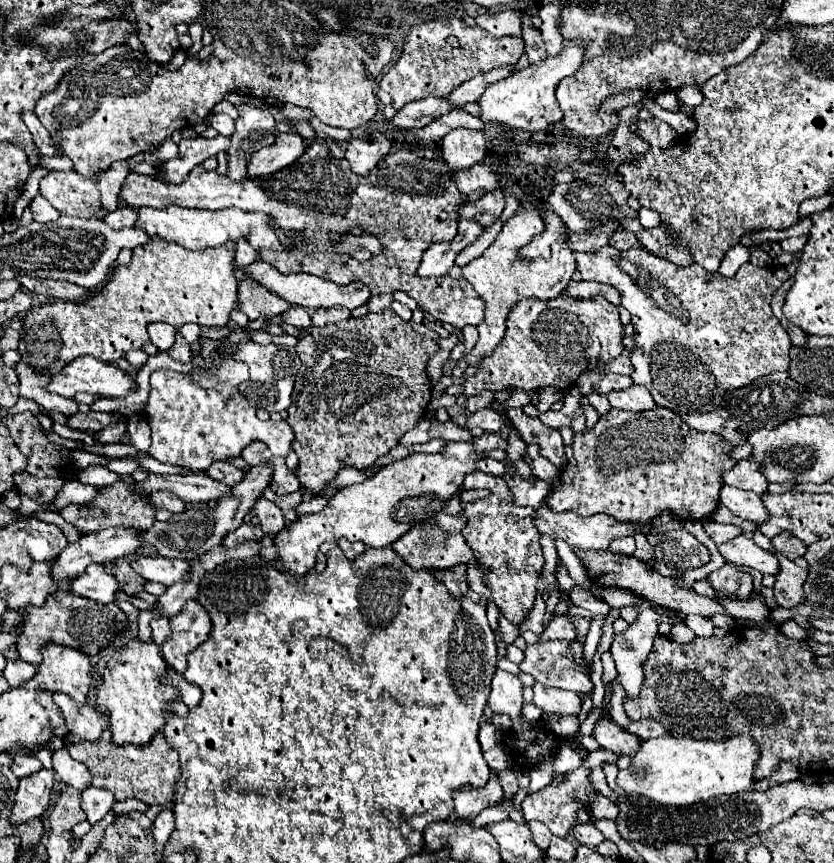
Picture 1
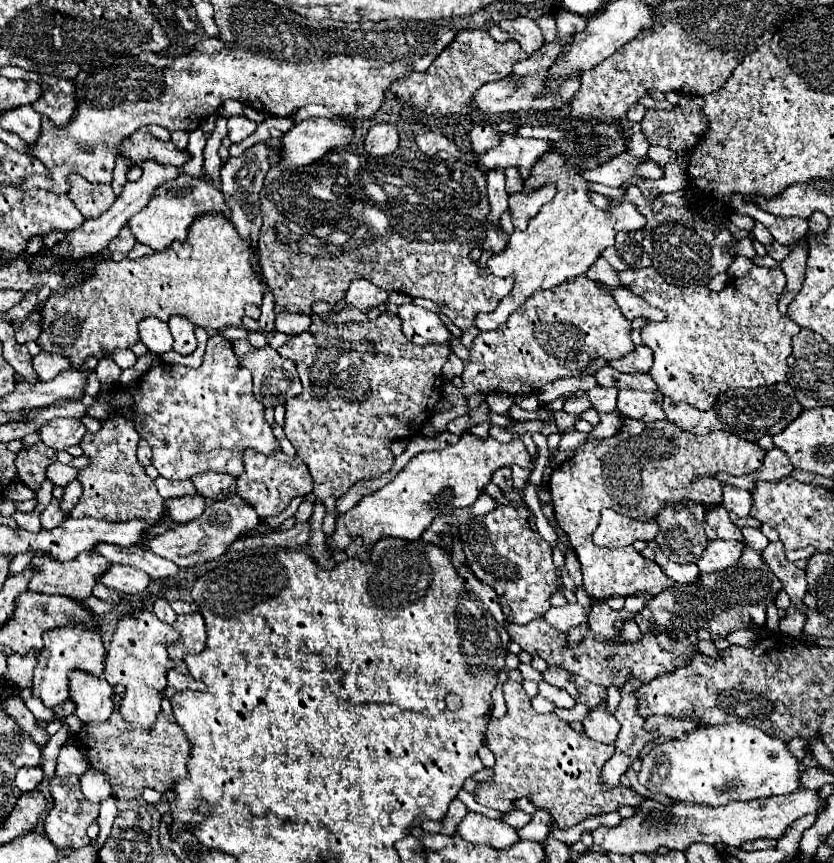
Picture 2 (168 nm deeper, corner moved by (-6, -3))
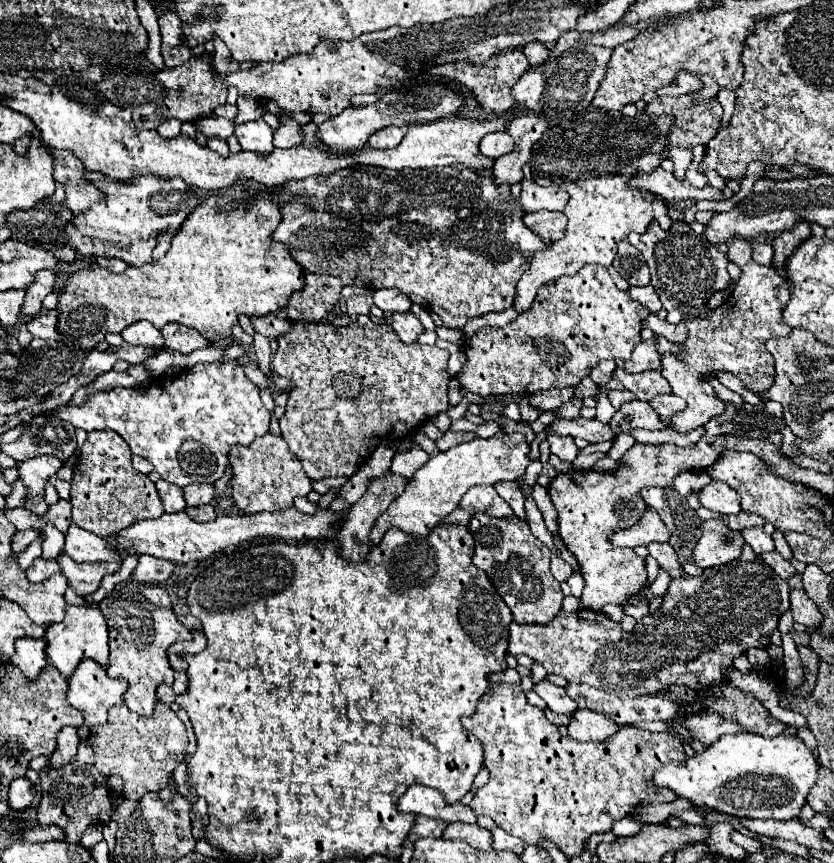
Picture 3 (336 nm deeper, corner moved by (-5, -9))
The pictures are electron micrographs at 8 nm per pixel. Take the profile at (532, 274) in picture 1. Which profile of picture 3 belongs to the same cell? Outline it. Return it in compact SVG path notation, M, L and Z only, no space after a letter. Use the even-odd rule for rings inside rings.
M589 106L587 112L579 116L579 122L575 122L575 128L581 130L555 130L555 134L545 134L543 140L535 144L531 152L533 180L541 186L557 184L569 192L567 208L563 208L569 222L561 240L551 242L531 258L529 270L525 270L517 284L513 304L517 314L525 312L533 304L541 284L565 274L571 276L585 264L611 266L617 254L617 242L627 238L629 232L645 232L649 222L655 218L661 228L667 230L671 226L663 198L627 184L635 172L651 172L663 160L659 152L667 148L665 132L669 120L671 118L645 118L645 112L627 118L621 112L603 112ZM553 136L557 136L557 142Z

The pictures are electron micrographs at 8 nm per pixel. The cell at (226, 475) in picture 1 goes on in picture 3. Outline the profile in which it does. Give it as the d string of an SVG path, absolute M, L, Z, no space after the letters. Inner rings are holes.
M189 484L183 488L187 506L203 506L215 500L215 488L213 484Z

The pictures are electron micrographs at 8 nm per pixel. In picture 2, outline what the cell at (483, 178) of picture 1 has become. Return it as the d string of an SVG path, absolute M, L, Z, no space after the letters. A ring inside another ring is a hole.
M506 168L506 186L508 186L510 194L524 192L524 180L522 180L518 168Z

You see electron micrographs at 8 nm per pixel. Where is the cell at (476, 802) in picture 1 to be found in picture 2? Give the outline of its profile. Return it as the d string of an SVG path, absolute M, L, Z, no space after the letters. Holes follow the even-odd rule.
M454 800L454 802L450 804L450 810L448 810L446 818L442 820L442 822L448 822L448 824L442 824L442 828L448 828L448 834L454 834L454 832L456 832L456 826L460 824L460 820L462 820L464 814L468 814L468 810L464 810L464 804Z

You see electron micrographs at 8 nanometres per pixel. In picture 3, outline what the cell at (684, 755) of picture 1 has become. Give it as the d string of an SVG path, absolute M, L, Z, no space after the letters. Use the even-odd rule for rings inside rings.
M727 734L717 742L707 746L703 752L687 758L685 762L665 764L665 768L655 770L653 784L673 790L677 796L689 800L693 806L707 806L719 812L727 812L737 818L773 818L773 820L791 820L799 816L799 810L807 798L809 788L817 780L817 760L807 750L799 736L779 734L775 738L763 738L759 734Z

